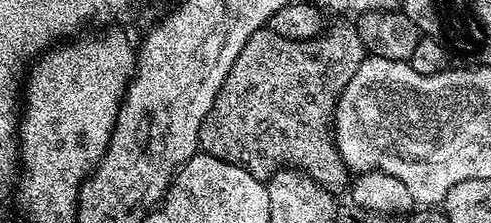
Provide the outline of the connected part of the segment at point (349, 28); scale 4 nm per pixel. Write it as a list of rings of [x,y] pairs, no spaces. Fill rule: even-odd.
[[[341,19],[338,25],[326,28],[318,37],[313,37],[309,41],[296,41],[295,39],[283,39],[283,35],[275,35],[275,31],[271,31],[268,27],[264,27],[255,31],[247,40],[246,46],[243,47],[242,53],[235,59],[231,71],[227,75],[227,79],[223,83],[223,87],[215,95],[215,99],[211,103],[211,111],[207,111],[207,115],[203,119],[203,123],[195,130],[195,138],[199,144],[200,152],[211,155],[220,161],[226,161],[232,165],[238,165],[240,169],[247,169],[250,175],[255,173],[265,173],[265,169],[269,169],[269,165],[277,169],[281,166],[296,167],[298,170],[305,171],[309,165],[309,153],[321,153],[321,169],[325,169],[325,177],[320,177],[316,182],[321,185],[329,194],[339,195],[345,189],[348,190],[351,185],[351,173],[346,169],[341,161],[341,157],[337,153],[337,147],[333,140],[333,130],[331,121],[333,110],[337,108],[337,101],[341,98],[342,93],[354,84],[357,72],[361,70],[361,65],[365,62],[367,56],[365,52],[365,44],[361,41],[361,36],[357,30],[356,24]]]

